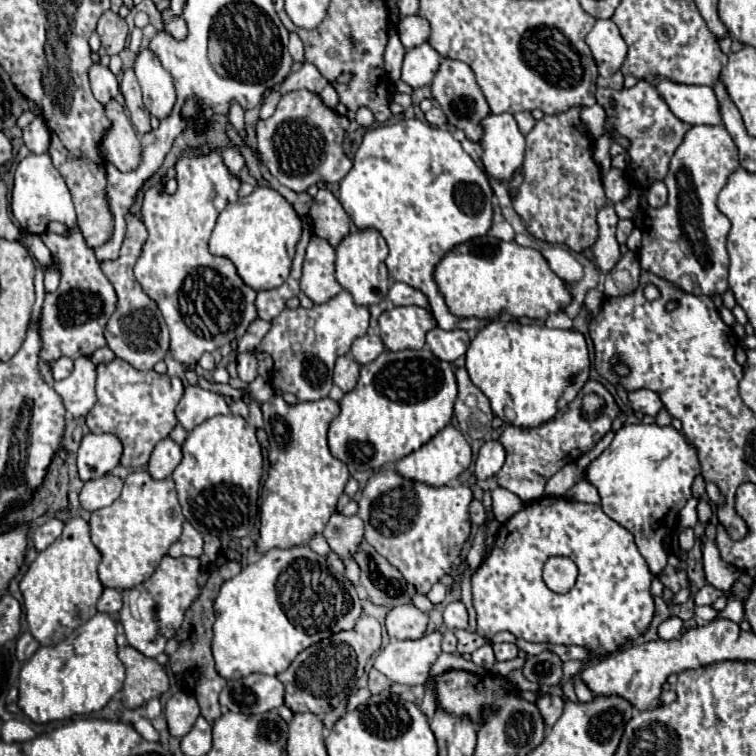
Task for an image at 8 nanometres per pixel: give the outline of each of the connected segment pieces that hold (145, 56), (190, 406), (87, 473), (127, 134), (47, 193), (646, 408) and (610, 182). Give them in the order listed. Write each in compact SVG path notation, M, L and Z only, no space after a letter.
M141 51L135 61L135 75L143 91L143 103L159 121L171 115L175 105L175 87L171 75L163 69L159 59L149 51Z
M193 385L185 387L185 393L175 411L177 423L187 433L193 431L205 419L215 417L215 415L225 415L225 413L229 413L229 407L221 395L201 389L201 387L193 387Z
M87 433L77 453L77 469L81 481L103 477L119 465L123 445L115 435L109 433Z
M115 99L105 105L105 115L111 121L111 129L103 139L107 161L119 171L133 171L141 163L141 143L137 139L135 127L125 115L125 107L119 105Z
M29 153L25 159L19 161L19 165L15 169L11 211L13 211L13 217L17 219L17 223L21 225L21 229L25 229L27 233L33 233L33 235L45 233L45 229L51 221L59 221L67 229L73 229L77 225L71 193L69 193L67 185L63 183L61 173L53 167L47 153L43 153L43 155Z
M649 389L631 391L627 405L633 411L641 411L641 413L647 413L647 415L657 415L657 411L663 407L659 395L655 395L655 391L649 391Z
M611 167L609 173L603 177L603 185L605 185L605 197L611 203L623 201L629 193L629 179L625 175L625 171Z

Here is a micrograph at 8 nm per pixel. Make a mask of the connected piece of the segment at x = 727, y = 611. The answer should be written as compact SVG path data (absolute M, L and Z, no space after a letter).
M729 597L727 601L727 607L719 613L719 617L725 617L725 619L733 619L733 617L739 617L739 621L745 619L745 611L743 611L743 603L737 599L737 597Z

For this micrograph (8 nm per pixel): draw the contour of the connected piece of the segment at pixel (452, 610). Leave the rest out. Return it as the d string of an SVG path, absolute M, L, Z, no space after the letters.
M453 601L445 607L443 611L443 621L445 621L445 627L449 631L459 631L459 629L465 629L467 627L467 621L469 621L469 615L467 615L467 607L459 601Z

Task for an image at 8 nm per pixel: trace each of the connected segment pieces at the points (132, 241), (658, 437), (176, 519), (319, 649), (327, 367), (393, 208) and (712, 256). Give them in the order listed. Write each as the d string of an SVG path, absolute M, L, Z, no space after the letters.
M129 213L127 215L127 235L125 235L119 257L115 261L101 263L103 273L107 275L107 279L111 281L111 285L117 291L117 311L113 313L113 317L109 319L107 329L105 329L107 343L119 359L131 363L135 369L141 369L141 371L153 369L153 365L159 363L167 355L167 349L169 349L169 331L167 331L167 325L163 323L161 311L159 311L157 303L153 299L149 299L149 295L141 289L141 285L133 277L133 265L135 265L137 257L141 255L141 247L143 247L145 239L147 239L147 229L145 229L143 221Z
M625 425L611 445L585 471L585 479L599 489L603 511L635 537L649 571L657 577L671 549L671 535L677 531L677 515L691 499L691 483L701 473L695 445L673 425Z
M147 469L129 473L123 483L119 499L111 507L103 507L91 513L89 529L91 541L101 553L99 581L103 587L133 589L153 575L163 555L181 537L181 525L185 517L177 501L175 483L171 477L155 481Z
M365 615L357 619L351 631L339 631L329 639L307 647L295 657L295 661L287 667L287 671L277 675L277 679L285 685L285 705L293 713L311 711L313 715L335 709L335 703L339 705L343 699L349 697L351 681L355 683L361 677L367 665L367 657L371 657L379 649L381 649L381 625L377 619Z
M341 291L323 305L311 309L283 309L273 321L271 331L263 337L259 349L273 359L271 387L277 395L293 393L299 401L325 399L333 387L333 365L339 355L345 355L351 343L365 335L369 327L369 309L353 303L347 291Z
M401 119L393 125L369 129L363 135L363 141L353 157L353 169L339 183L339 203L343 205L343 209L355 223L355 227L361 231L377 229L387 241L389 257L385 263L389 269L389 277L393 281L407 283L409 287L419 287L429 297L433 317L441 329L445 331L463 329L469 333L485 325L487 319L455 317L447 309L443 297L439 295L439 289L433 281L433 269L439 263L439 259L455 245L465 243L473 237L481 237L491 229L491 219L493 219L491 195L493 195L493 189L489 185L487 175L463 151L461 143L449 131L433 125L425 125L419 119Z
M699 125L687 131L663 179L669 189L667 203L645 213L641 227L643 245L639 249L641 269L669 279L683 291L695 295L723 295L729 289L729 255L725 241L731 221L717 209L717 197L737 165L737 147L723 125Z

